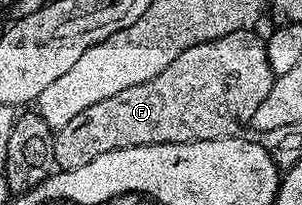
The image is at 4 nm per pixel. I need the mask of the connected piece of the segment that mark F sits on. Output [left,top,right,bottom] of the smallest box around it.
[54,29,274,171]

